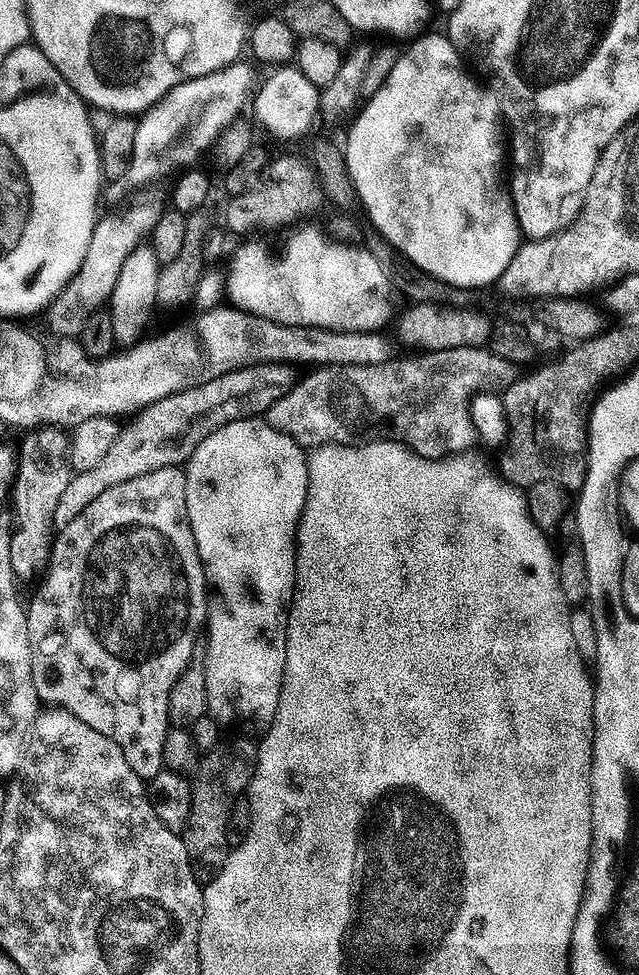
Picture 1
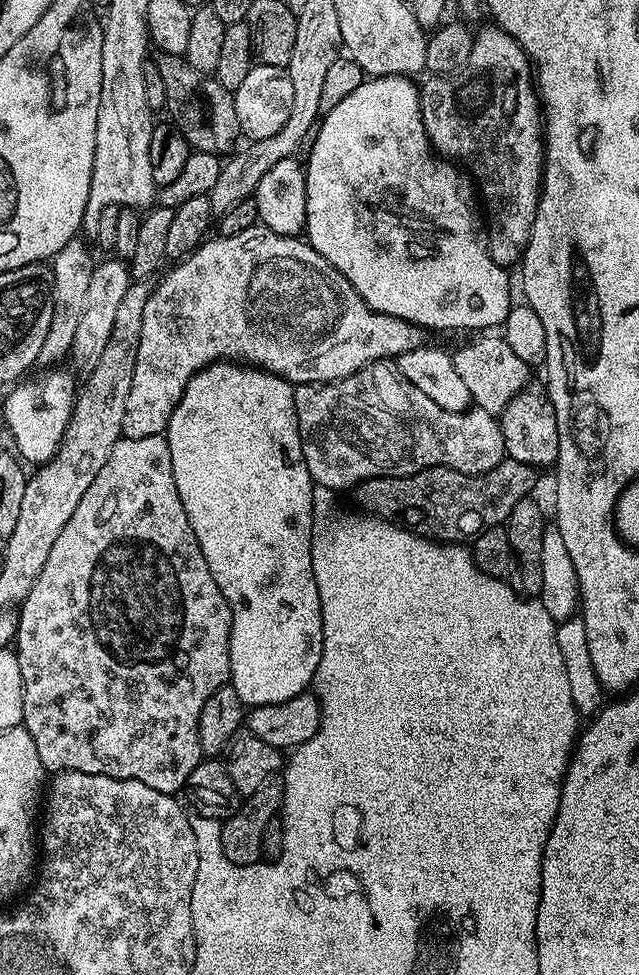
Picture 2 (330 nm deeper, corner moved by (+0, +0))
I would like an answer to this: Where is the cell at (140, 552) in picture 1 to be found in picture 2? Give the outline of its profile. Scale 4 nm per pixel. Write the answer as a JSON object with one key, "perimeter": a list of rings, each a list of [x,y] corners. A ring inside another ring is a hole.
{"perimeter":[[[167,435],[150,438],[124,436],[114,446],[114,450],[110,450],[106,466],[98,470],[94,482],[90,482],[90,490],[82,494],[78,510],[74,510],[74,514],[70,514],[70,522],[62,526],[62,534],[58,534],[58,539],[46,558],[46,566],[42,566],[42,574],[38,574],[38,582],[30,586],[30,594],[26,594],[18,611],[20,617],[14,651],[22,670],[22,726],[30,734],[30,738],[34,738],[34,747],[38,750],[38,758],[42,758],[45,773],[106,774],[110,778],[143,782],[145,786],[169,794],[179,793],[190,778],[194,766],[198,766],[202,759],[198,738],[198,718],[202,714],[202,706],[206,706],[206,698],[210,698],[214,690],[229,683],[232,675],[232,615],[226,598],[222,598],[222,590],[218,590],[218,582],[214,582],[210,574],[210,566],[206,566],[206,558],[202,558],[198,538],[194,538],[194,530],[190,530],[190,518],[186,518],[182,498],[178,498]]]}

